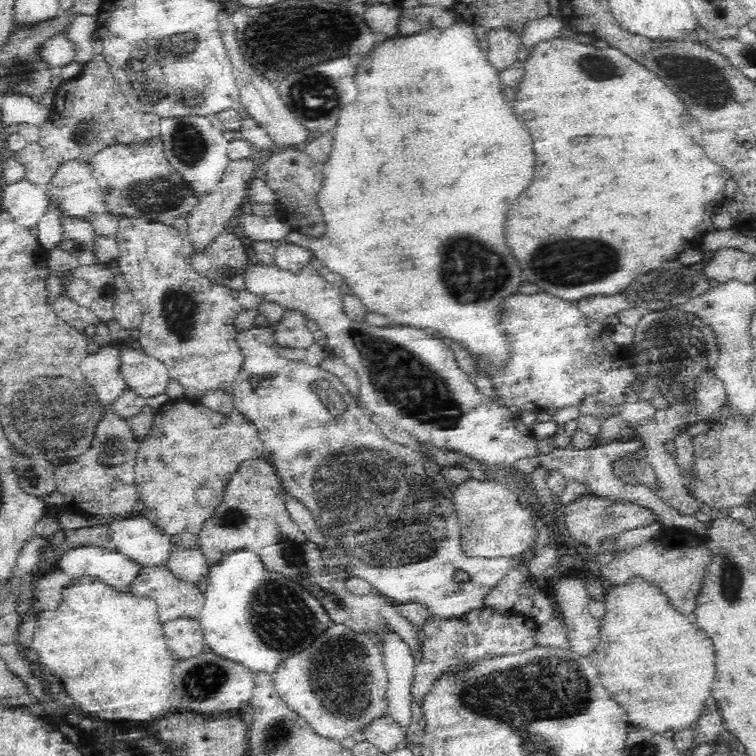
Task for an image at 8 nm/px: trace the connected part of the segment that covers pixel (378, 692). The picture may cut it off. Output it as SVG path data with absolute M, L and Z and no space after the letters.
M332 623L318 640L304 652L294 652L276 664L271 673L277 695L286 706L300 715L320 736L340 739L354 736L355 732L376 717L385 714L385 675L382 652L375 638L368 632L356 632L344 623Z

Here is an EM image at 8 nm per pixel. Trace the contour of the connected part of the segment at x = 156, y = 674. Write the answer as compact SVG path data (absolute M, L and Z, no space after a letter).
M92 578L75 580L61 596L56 610L36 615L33 641L26 647L34 650L38 662L60 678L63 690L74 699L73 709L82 715L96 716L94 719L136 722L157 720L173 711L175 702L170 696L174 690L172 666L176 660L170 655L158 622L156 604L146 598L117 592Z

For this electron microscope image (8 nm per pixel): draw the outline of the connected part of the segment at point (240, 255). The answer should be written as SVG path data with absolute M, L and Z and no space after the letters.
M224 230L212 242L212 246L208 246L208 250L204 254L198 254L198 256L192 255L191 263L204 278L211 280L214 284L219 284L232 290L244 289L243 270L241 268L248 263L246 251L238 236L228 230Z

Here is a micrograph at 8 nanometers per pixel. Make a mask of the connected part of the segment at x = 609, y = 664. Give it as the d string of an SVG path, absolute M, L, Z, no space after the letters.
M634 578L624 587L607 587L604 603L600 644L592 658L606 692L628 712L632 726L642 726L652 734L692 728L706 711L704 704L714 680L712 644L708 644L708 636L704 636L691 616L678 612L664 594L641 578Z

